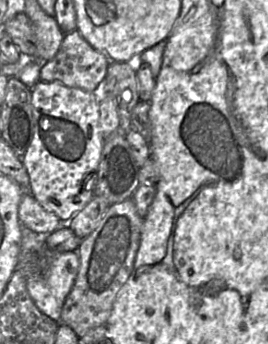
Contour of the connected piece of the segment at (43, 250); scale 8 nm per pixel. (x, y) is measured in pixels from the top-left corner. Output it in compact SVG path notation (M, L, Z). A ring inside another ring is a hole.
M21 227L21 250L17 269L25 277L27 291L35 306L52 320L61 322L62 307L74 285L80 260L78 250L58 252L49 248L46 243L48 235Z

